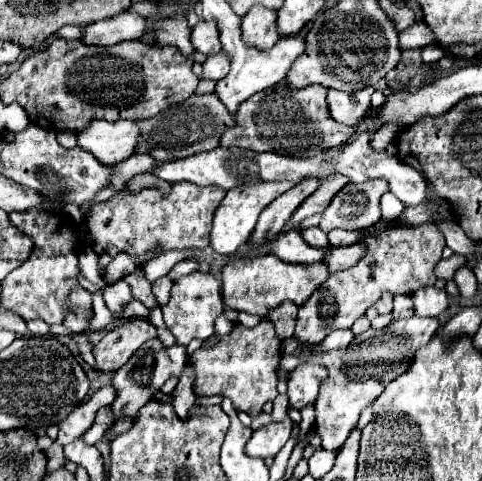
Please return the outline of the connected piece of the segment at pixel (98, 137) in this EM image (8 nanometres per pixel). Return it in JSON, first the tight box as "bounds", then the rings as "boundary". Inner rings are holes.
{"bounds":[77,120,141,166],"boundary":[[[93,120],[89,128],[77,134],[77,140],[79,146],[85,148],[87,152],[93,152],[97,160],[115,166],[135,152],[139,134],[141,134],[139,126],[129,120],[119,122]]]}

